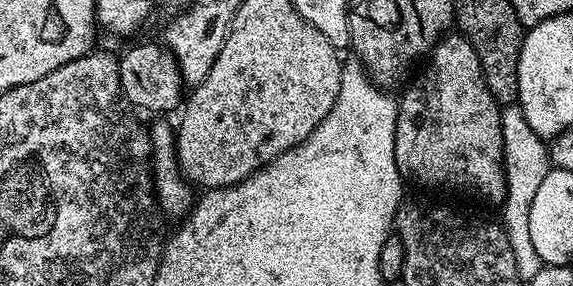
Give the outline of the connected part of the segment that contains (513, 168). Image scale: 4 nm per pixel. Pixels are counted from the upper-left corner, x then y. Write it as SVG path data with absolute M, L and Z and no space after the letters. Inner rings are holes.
M507 105L501 111L503 117L503 165L507 173L507 197L501 210L507 218L505 230L509 245L514 247L516 256L534 256L533 240L529 238L529 208L533 206L533 197L545 181L549 170L549 147L545 140L525 121L525 113L518 105Z

